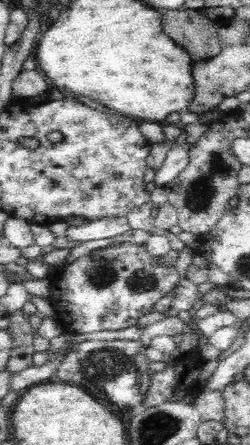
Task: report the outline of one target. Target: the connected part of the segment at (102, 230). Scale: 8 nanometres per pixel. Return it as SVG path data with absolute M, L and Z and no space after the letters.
M108 217L100 220L85 220L85 223L80 226L71 226L66 236L82 243L83 241L114 238L123 235L130 228L127 217Z

